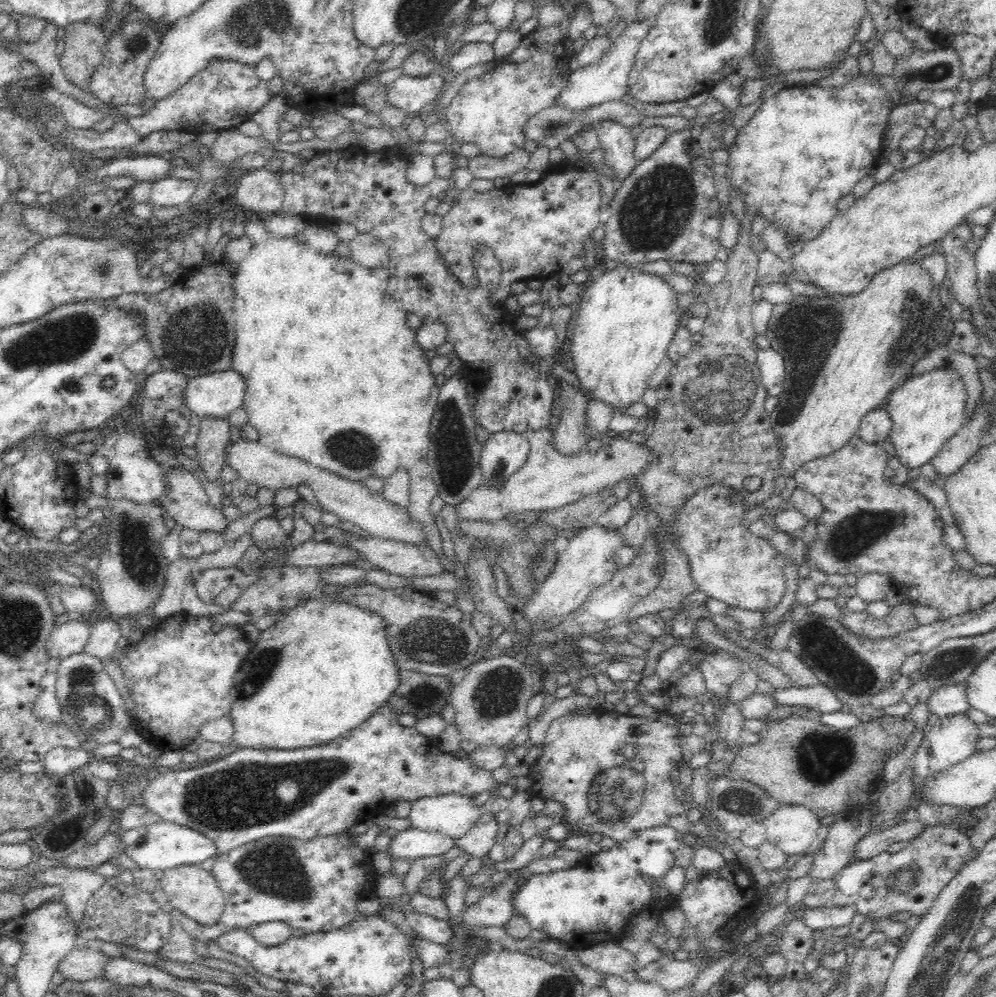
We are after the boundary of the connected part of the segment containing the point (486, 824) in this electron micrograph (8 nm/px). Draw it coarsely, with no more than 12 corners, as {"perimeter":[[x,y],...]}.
{"perimeter":[[482,813],[455,846],[471,858],[487,859],[499,820]]}

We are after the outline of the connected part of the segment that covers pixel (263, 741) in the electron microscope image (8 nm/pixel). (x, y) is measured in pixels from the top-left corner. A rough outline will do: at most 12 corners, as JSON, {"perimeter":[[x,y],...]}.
{"perimeter":[[306,595],[234,675],[232,743],[326,744],[397,691],[380,614]]}

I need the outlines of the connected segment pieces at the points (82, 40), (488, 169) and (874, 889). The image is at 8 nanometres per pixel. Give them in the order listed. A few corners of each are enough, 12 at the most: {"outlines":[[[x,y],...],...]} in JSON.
{"outlines":[[[88,21],[64,27],[59,59],[84,89],[102,64],[109,34]],[[520,148],[502,159],[470,159],[474,178],[494,181],[523,170],[531,156]],[[936,825],[858,860],[832,904],[870,920],[926,915],[979,852]]]}

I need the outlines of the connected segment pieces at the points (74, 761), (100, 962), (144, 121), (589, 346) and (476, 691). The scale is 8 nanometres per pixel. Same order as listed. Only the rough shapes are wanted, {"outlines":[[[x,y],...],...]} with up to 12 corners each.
{"outlines":[[[56,747],[46,753],[44,772],[58,780],[86,766],[89,752]],[[87,946],[71,950],[59,963],[64,979],[102,977],[112,958]],[[212,58],[126,122],[197,133],[237,128],[273,97],[254,64]],[[598,268],[570,357],[592,399],[641,400],[684,309],[664,276]],[[510,654],[479,659],[451,688],[462,740],[506,747],[538,675]]]}

